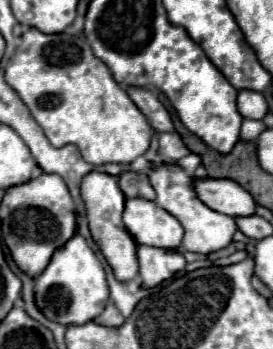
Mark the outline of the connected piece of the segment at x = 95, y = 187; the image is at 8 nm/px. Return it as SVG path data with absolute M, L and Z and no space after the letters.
M92 171L82 181L82 199L86 205L86 215L92 231L92 239L100 247L102 255L110 263L114 275L118 281L130 281L138 275L138 259L136 259L136 241L128 233L128 229L122 223L122 211L124 211L124 193L118 187L118 179L108 173Z

